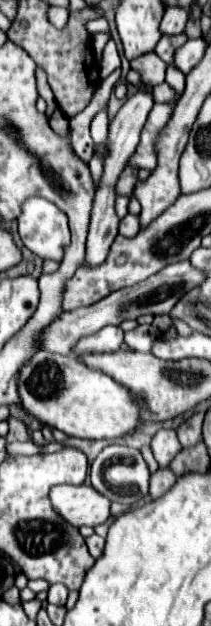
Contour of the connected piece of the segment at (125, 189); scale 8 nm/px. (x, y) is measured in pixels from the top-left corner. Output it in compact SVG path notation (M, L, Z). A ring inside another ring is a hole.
M124 168L124 172L120 174L120 178L118 178L116 186L114 186L116 194L122 194L122 196L132 198L132 190L134 190L134 186L136 186L136 182L138 182L136 174L138 174L138 170L134 170L134 168L132 168L132 170L130 170L130 168Z

